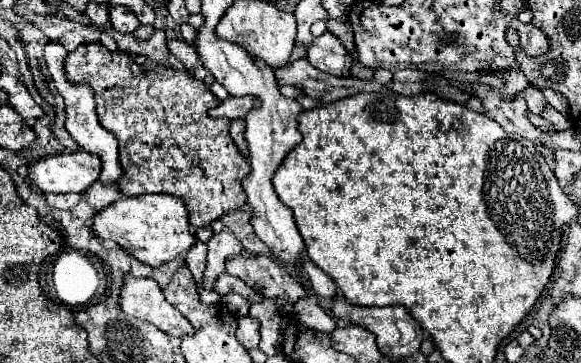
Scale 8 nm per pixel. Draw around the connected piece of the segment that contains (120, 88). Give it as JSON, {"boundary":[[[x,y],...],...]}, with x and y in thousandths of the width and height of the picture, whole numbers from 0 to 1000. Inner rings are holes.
{"boundary":[[[170,118],[139,124],[119,146],[112,207],[119,229],[157,234],[170,339],[205,383],[205,455],[215,482],[201,510],[212,537],[301,537],[318,559],[332,625],[360,625],[380,592],[422,570],[425,537],[415,499],[432,460],[394,383],[394,333],[356,317],[356,300],[377,278],[349,223],[281,179],[246,201],[219,146],[188,140]]]}

